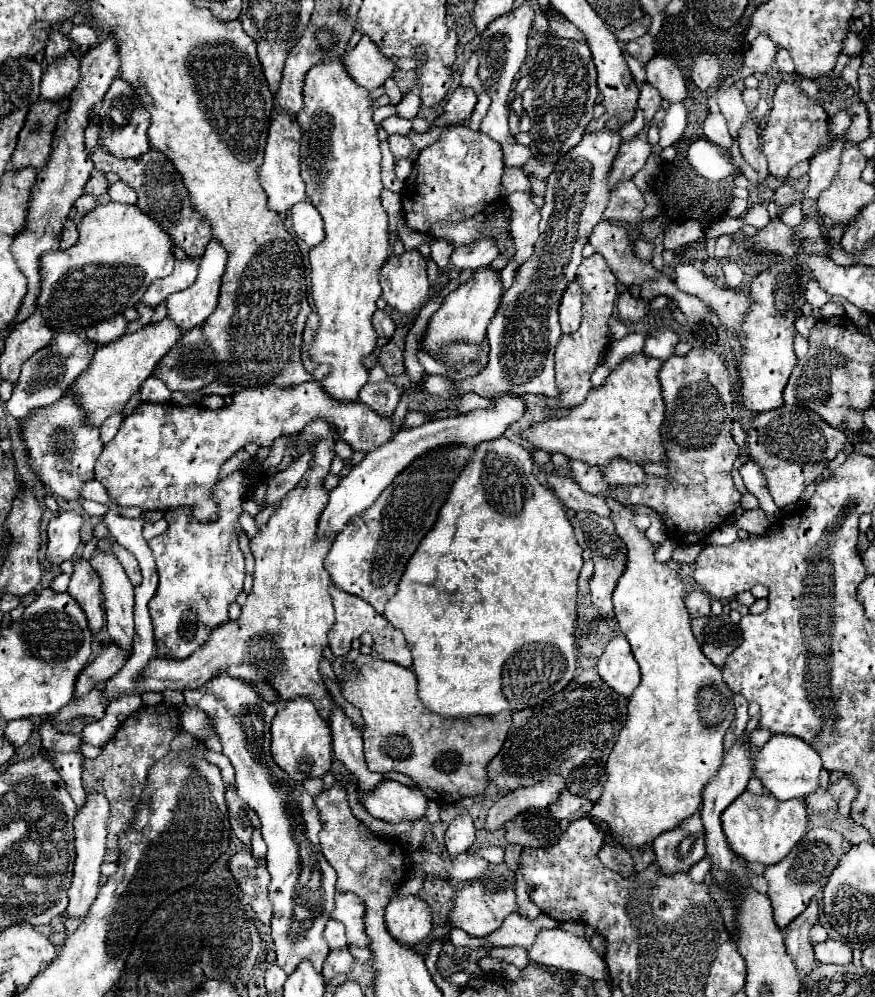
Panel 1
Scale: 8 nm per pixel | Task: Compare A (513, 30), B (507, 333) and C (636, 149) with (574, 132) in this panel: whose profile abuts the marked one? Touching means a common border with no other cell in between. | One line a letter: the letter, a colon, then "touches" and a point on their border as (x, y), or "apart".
A: touches (529, 156)
B: touches (561, 158)
C: apart

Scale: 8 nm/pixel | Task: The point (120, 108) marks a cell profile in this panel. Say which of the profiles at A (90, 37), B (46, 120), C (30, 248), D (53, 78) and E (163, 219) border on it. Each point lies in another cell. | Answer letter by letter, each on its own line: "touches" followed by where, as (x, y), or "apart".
A: apart
B: apart
C: touches (108, 89)
D: apart
E: touches (110, 153)

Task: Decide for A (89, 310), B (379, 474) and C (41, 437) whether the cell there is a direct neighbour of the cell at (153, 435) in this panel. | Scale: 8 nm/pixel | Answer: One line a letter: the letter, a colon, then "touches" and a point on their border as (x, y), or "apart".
A: apart
B: touches (380, 445)
C: touches (96, 461)

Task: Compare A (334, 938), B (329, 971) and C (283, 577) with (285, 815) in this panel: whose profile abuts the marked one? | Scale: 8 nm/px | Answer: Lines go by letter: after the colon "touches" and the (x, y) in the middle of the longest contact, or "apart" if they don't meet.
A: touches (323, 935)
B: touches (324, 961)
C: touches (217, 675)

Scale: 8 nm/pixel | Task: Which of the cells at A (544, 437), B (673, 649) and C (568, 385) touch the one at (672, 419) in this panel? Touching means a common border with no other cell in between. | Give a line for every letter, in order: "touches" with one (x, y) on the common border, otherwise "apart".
A: touches (664, 413)
B: touches (613, 498)
C: apart

